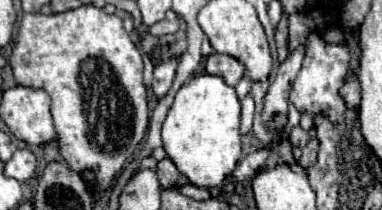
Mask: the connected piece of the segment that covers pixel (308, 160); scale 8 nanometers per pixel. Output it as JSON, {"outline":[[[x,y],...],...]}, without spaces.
{"outline":[[[311,130],[309,134],[311,134],[311,140],[309,140],[309,144],[303,148],[303,156],[301,156],[301,160],[299,160],[303,168],[309,168],[309,166],[313,166],[313,164],[317,162],[319,144],[317,144],[317,138],[315,138],[315,130]]]}

